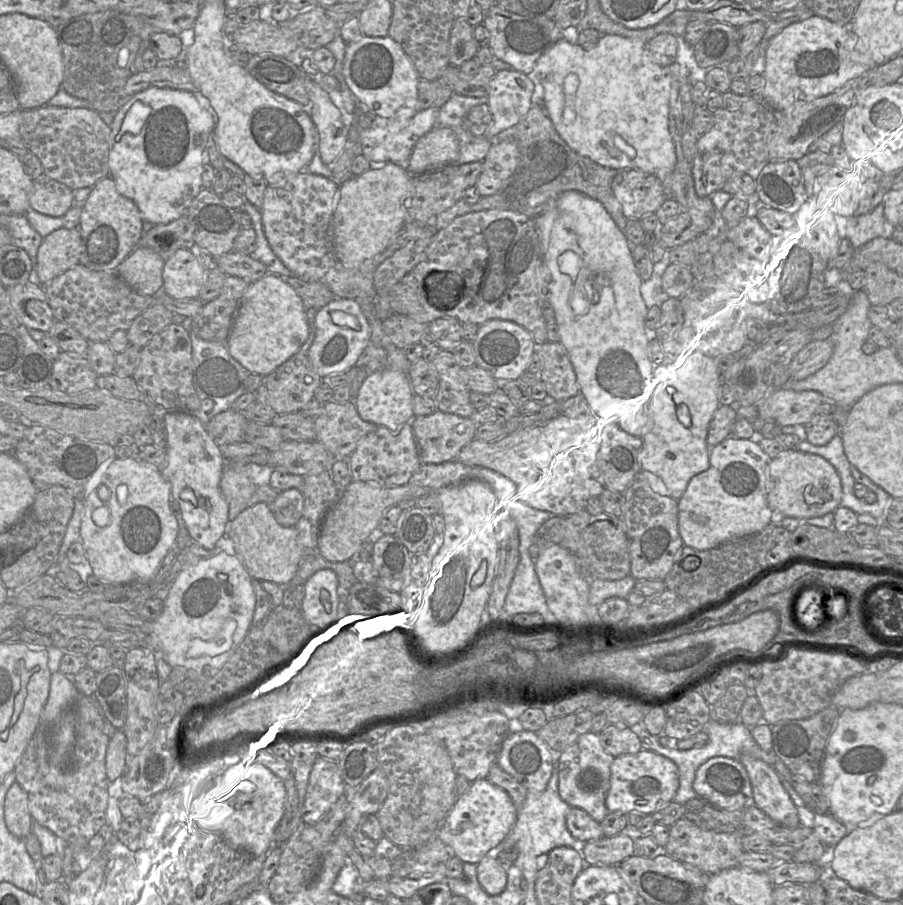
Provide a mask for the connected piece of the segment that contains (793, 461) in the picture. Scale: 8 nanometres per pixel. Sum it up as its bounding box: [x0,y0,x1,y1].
[768,449,842,520]

